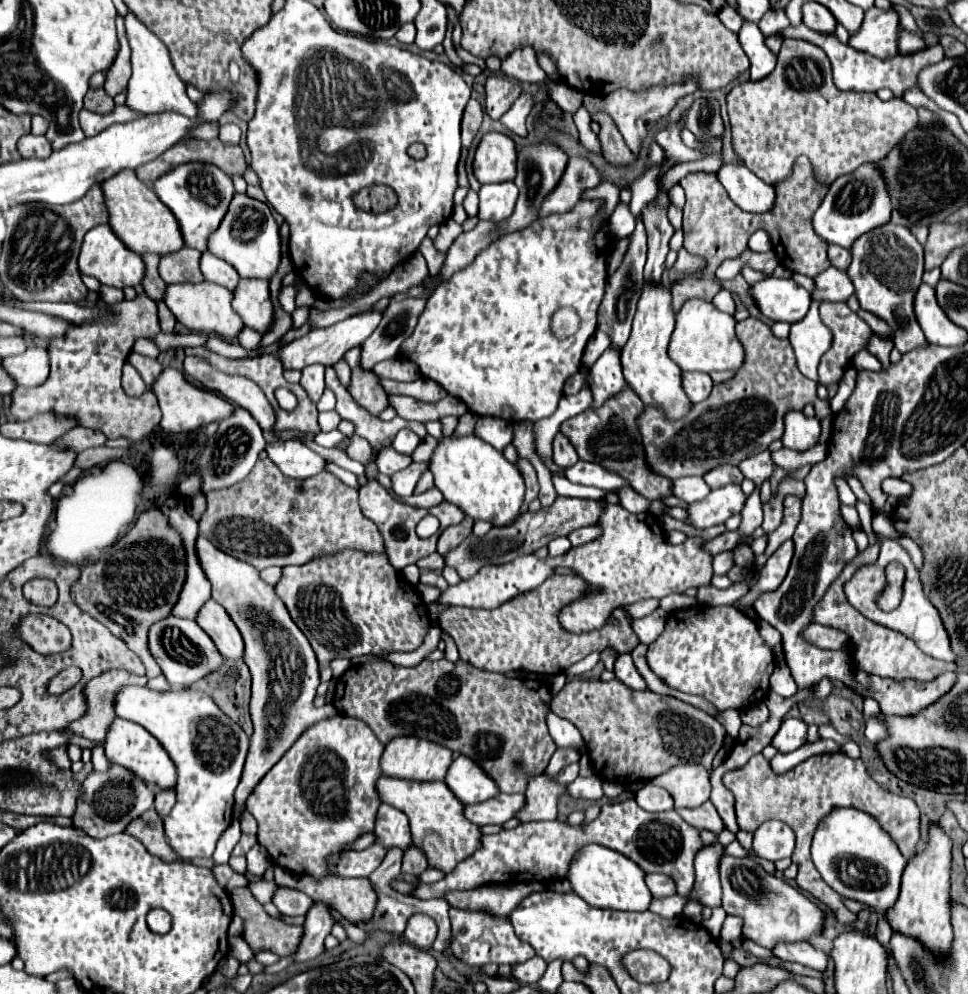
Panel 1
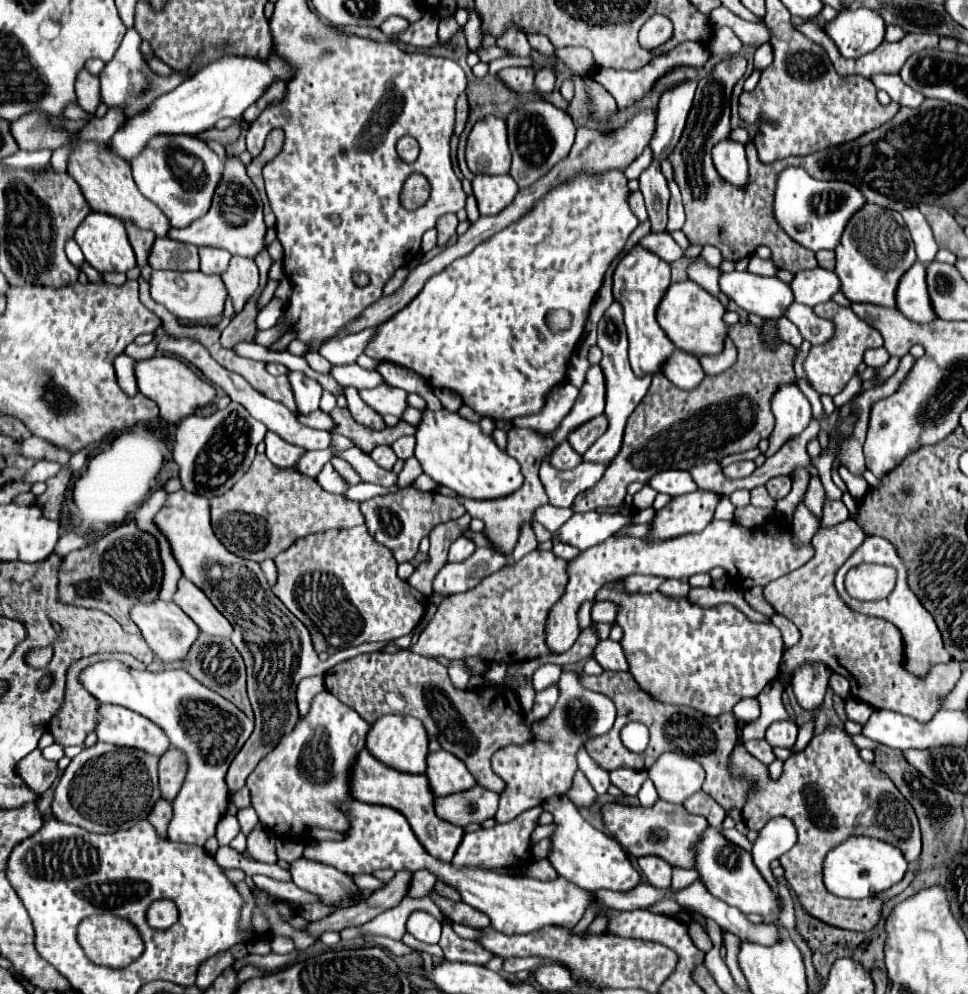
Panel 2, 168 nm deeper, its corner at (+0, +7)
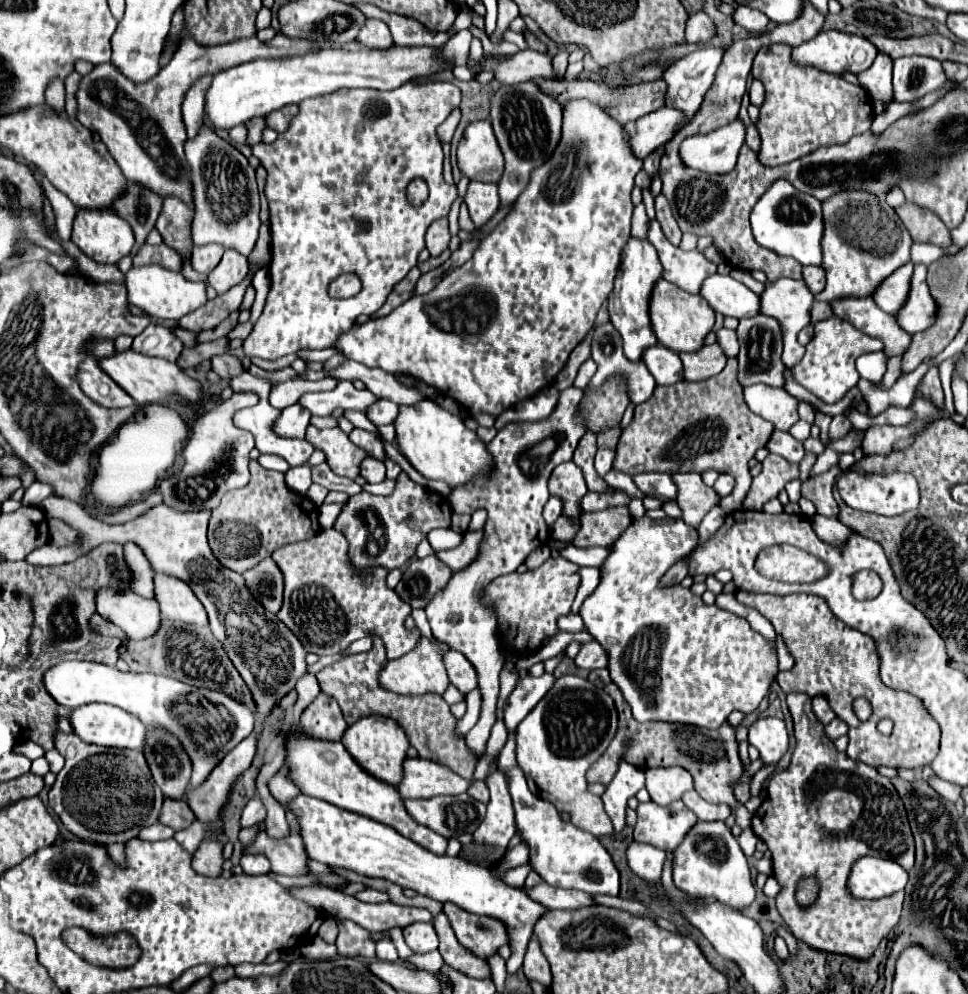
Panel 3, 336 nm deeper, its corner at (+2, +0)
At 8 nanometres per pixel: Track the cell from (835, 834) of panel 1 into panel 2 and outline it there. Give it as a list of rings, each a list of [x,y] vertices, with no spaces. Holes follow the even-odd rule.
[[[850,837],[832,849],[824,861],[824,885],[830,893],[848,899],[862,899],[886,891],[902,881],[908,863],[898,847],[872,837]]]

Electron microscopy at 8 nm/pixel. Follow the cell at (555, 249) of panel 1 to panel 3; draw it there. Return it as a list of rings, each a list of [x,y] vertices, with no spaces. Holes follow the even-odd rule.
[[[570,100],[564,106],[562,142],[558,144],[558,150],[554,150],[552,158],[542,168],[534,170],[528,188],[522,192],[522,196],[518,196],[518,200],[514,202],[514,208],[510,210],[510,214],[494,228],[492,234],[488,234],[480,242],[474,256],[468,262],[464,262],[462,266],[454,268],[450,274],[446,274],[434,286],[432,292],[428,292],[424,296],[412,296],[402,306],[392,310],[388,316],[368,320],[366,324],[358,326],[358,330],[354,330],[354,334],[346,334],[346,338],[342,338],[342,342],[338,342],[338,350],[342,350],[342,354],[346,358],[350,358],[354,362],[360,362],[360,364],[364,364],[368,368],[382,368],[382,370],[386,370],[390,374],[404,374],[404,376],[418,378],[424,384],[432,386],[434,390],[454,398],[472,416],[474,414],[490,414],[490,416],[498,418],[504,410],[516,406],[522,400],[532,398],[538,390],[542,390],[544,386],[550,386],[554,382],[556,374],[566,364],[566,360],[568,360],[570,352],[574,350],[574,346],[578,342],[582,342],[582,338],[594,326],[596,312],[602,306],[604,298],[612,290],[612,282],[614,282],[616,270],[620,266],[622,248],[630,240],[632,210],[634,210],[634,204],[630,200],[630,192],[632,192],[632,186],[634,186],[634,176],[640,172],[640,168],[642,168],[642,160],[638,160],[632,154],[632,150],[630,150],[630,146],[626,142],[626,134],[622,130],[622,124],[618,124],[614,118],[604,114],[602,108],[598,104],[592,104],[590,100]]]

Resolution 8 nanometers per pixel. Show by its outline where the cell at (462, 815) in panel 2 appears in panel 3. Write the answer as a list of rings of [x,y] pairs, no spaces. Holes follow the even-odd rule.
[[[466,792],[458,796],[434,796],[428,800],[406,800],[406,810],[410,810],[410,816],[422,826],[428,826],[446,838],[452,838],[454,832],[474,832],[486,816],[486,804],[474,800]]]

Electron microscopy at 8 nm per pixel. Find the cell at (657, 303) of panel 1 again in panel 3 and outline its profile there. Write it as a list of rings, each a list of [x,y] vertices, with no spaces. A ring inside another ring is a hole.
[[[630,238],[630,242],[622,250],[622,262],[614,280],[614,290],[608,296],[610,322],[622,334],[624,340],[624,356],[630,362],[640,362],[646,348],[658,344],[652,326],[650,326],[650,296],[656,282],[662,278],[662,264],[658,262],[658,252],[650,242]]]

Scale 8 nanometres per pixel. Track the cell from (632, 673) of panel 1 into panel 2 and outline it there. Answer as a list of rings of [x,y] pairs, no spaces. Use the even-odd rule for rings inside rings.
[[[600,641],[592,653],[592,657],[604,667],[604,669],[610,669],[610,671],[628,671],[628,663],[626,663],[626,657],[624,657],[624,651],[620,647],[620,643],[616,641]]]

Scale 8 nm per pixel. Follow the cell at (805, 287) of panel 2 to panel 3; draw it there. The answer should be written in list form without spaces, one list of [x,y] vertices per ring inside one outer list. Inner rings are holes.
[[[780,278],[778,282],[772,282],[766,286],[766,290],[762,292],[762,306],[760,312],[766,316],[774,316],[778,318],[778,322],[782,322],[782,330],[784,330],[784,354],[782,354],[782,362],[792,368],[802,356],[804,356],[804,346],[798,344],[796,336],[798,332],[810,324],[810,308],[814,304],[814,294],[810,292],[810,288],[806,286],[804,280],[794,280],[794,278]]]

